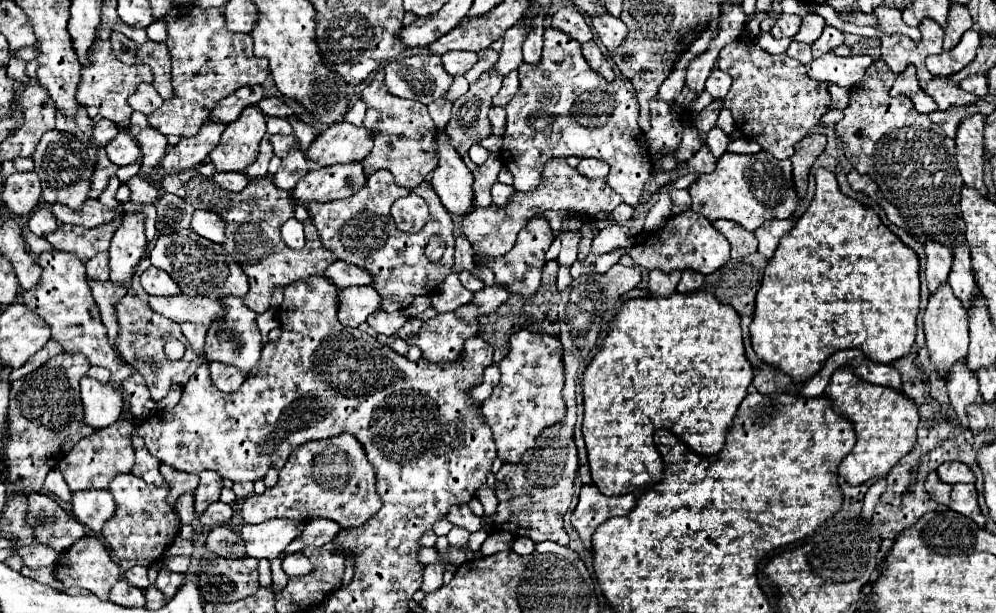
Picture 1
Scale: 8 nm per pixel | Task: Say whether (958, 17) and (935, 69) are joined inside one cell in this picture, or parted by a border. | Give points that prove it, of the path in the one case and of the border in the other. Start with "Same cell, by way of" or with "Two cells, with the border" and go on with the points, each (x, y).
Two cells, with the border (943, 51), (948, 52), (954, 49), (960, 42), (962, 35), (968, 29), (975, 26)

